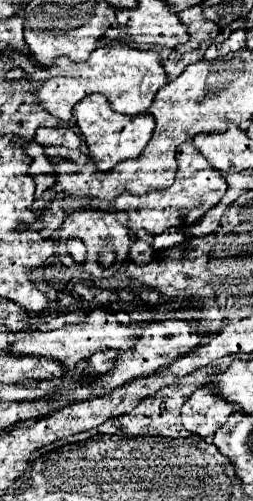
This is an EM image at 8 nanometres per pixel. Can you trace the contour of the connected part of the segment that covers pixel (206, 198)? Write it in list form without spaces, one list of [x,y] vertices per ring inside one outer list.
[[[186,141],[178,149],[178,173],[174,185],[164,189],[162,193],[148,193],[142,197],[134,197],[130,193],[122,193],[114,201],[88,201],[92,209],[102,211],[126,211],[130,221],[128,227],[138,231],[146,229],[152,233],[162,233],[168,227],[190,227],[194,225],[208,209],[212,209],[224,195],[226,181],[222,175],[208,165],[208,161],[200,155],[192,141]]]

